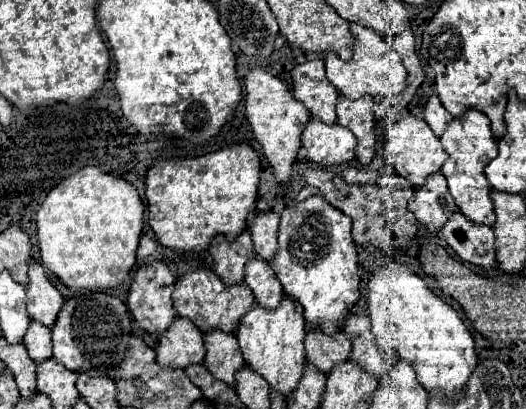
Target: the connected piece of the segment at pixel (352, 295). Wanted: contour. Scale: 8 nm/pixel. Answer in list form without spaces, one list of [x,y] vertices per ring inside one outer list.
[[[310,196],[302,202],[294,200],[294,204],[284,206],[280,216],[278,254],[274,254],[270,266],[282,282],[284,292],[302,304],[306,322],[322,328],[326,334],[334,334],[344,324],[344,318],[360,296],[358,254],[350,232],[352,220],[330,206],[324,196]]]

